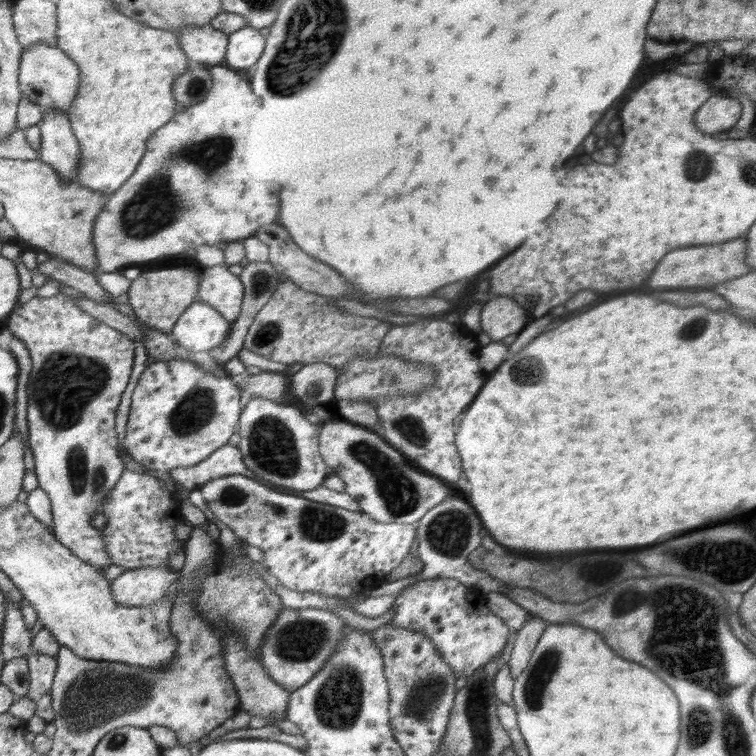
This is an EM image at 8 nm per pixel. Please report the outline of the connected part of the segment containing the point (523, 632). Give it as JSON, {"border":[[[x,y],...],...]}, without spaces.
{"border":[[[538,617],[530,618],[525,625],[514,635],[514,646],[510,652],[507,664],[510,668],[510,676],[516,678],[527,666],[532,652],[538,644],[544,629],[548,623]]]}

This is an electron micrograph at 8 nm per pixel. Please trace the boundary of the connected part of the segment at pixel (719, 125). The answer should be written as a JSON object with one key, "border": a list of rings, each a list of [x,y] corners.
{"border":[[[714,95],[694,113],[694,124],[708,135],[729,131],[740,120],[742,105],[732,97]]]}

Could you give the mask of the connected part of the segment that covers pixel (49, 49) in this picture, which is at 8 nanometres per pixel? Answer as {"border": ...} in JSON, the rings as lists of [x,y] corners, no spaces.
{"border":[[[40,41],[30,45],[28,49],[22,50],[19,66],[19,87],[22,96],[28,101],[44,107],[44,112],[48,111],[50,107],[54,107],[54,109],[68,114],[68,109],[74,101],[74,95],[78,91],[79,80],[79,68],[64,51],[60,50],[60,47]]]}

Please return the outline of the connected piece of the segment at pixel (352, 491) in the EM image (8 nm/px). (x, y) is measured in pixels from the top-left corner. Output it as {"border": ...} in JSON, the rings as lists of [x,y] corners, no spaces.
{"border":[[[323,422],[319,426],[319,453],[325,464],[332,470],[333,475],[338,475],[344,482],[344,490],[358,505],[362,512],[369,514],[374,520],[390,523],[402,521],[404,523],[416,523],[431,508],[446,500],[450,496],[457,495],[454,488],[438,480],[436,476],[425,473],[407,459],[403,453],[388,443],[381,434],[377,434],[362,426],[348,422]]]}

